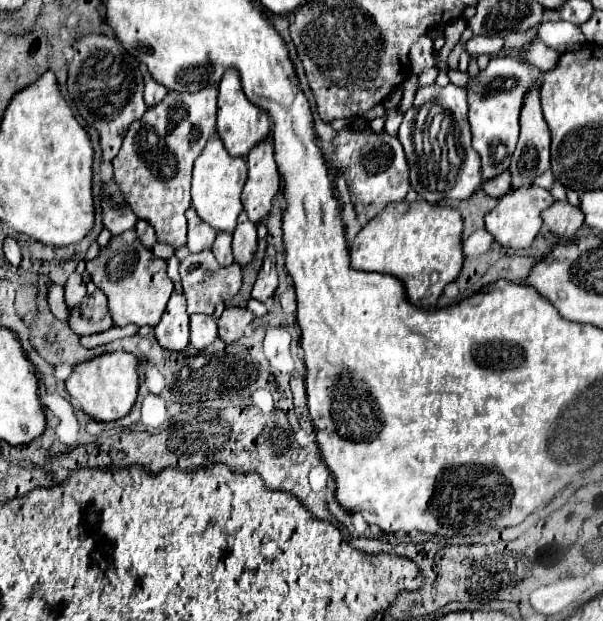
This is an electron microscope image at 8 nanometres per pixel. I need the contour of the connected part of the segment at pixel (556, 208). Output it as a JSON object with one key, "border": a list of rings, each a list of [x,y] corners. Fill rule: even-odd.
{"border":[[[555,201],[551,207],[543,211],[543,223],[561,241],[569,241],[583,225],[583,211],[577,205],[571,205],[567,201]]]}

